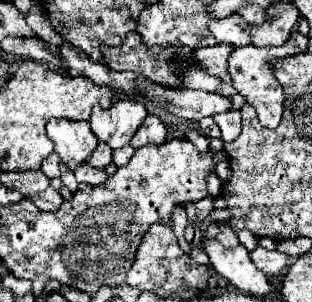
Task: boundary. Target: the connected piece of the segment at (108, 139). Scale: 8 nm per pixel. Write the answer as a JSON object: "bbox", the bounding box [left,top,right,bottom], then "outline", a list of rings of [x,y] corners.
{"bbox":[91,101,147,149],"outline":[[[117,101],[109,109],[93,107],[91,129],[99,141],[107,143],[111,149],[121,149],[129,145],[133,133],[141,127],[147,117],[147,109],[139,101]]]}

